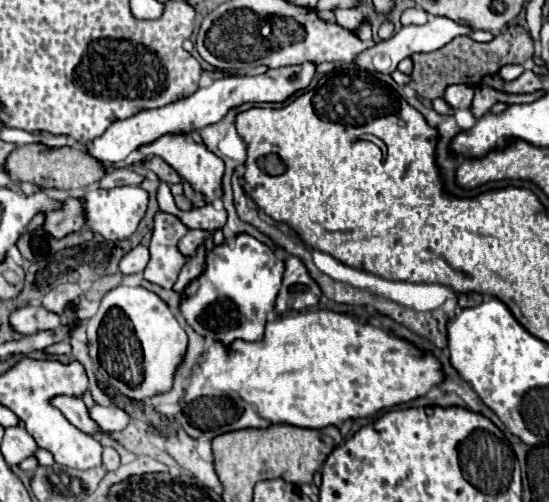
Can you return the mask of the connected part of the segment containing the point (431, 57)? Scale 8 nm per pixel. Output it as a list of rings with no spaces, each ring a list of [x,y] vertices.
[[[509,26],[501,30],[493,42],[479,44],[467,36],[457,36],[451,40],[447,46],[429,52],[429,54],[415,54],[411,56],[413,60],[413,72],[411,72],[411,82],[407,84],[413,88],[421,98],[435,100],[445,94],[445,88],[451,84],[459,84],[459,76],[469,78],[471,86],[477,88],[481,86],[481,80],[489,74],[497,74],[499,68],[505,64],[523,64],[525,60],[533,58],[533,40],[521,26]]]

